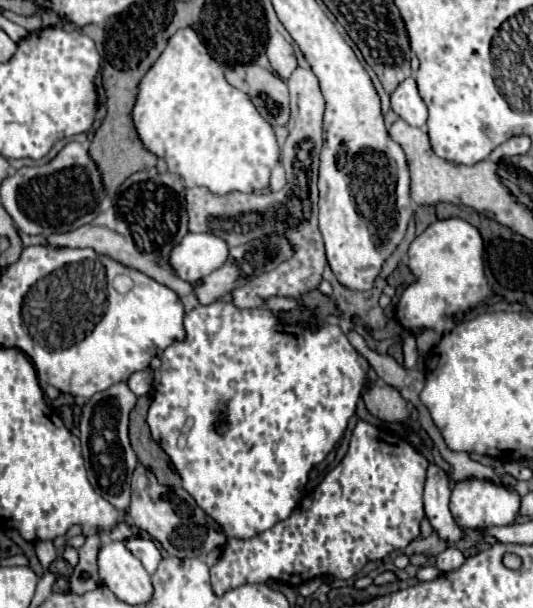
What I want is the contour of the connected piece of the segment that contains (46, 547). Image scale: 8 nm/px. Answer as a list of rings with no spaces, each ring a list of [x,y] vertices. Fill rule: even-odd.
[[[38,541],[36,543],[36,555],[38,555],[42,567],[50,567],[56,561],[56,549],[54,549],[52,541]]]

